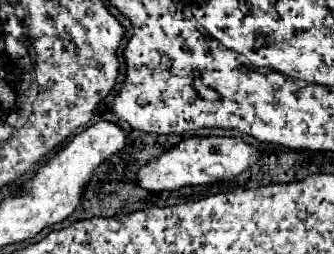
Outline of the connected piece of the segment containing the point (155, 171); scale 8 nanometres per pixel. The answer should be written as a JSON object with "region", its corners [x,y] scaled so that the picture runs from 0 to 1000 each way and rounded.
{"region":[[[569,539],[545,547],[515,587],[497,587],[437,650],[425,650],[407,681],[401,720],[437,752],[521,752],[557,728],[635,728],[641,705],[689,705],[719,689],[737,657],[760,650],[778,618],[778,594],[719,539]]]}

